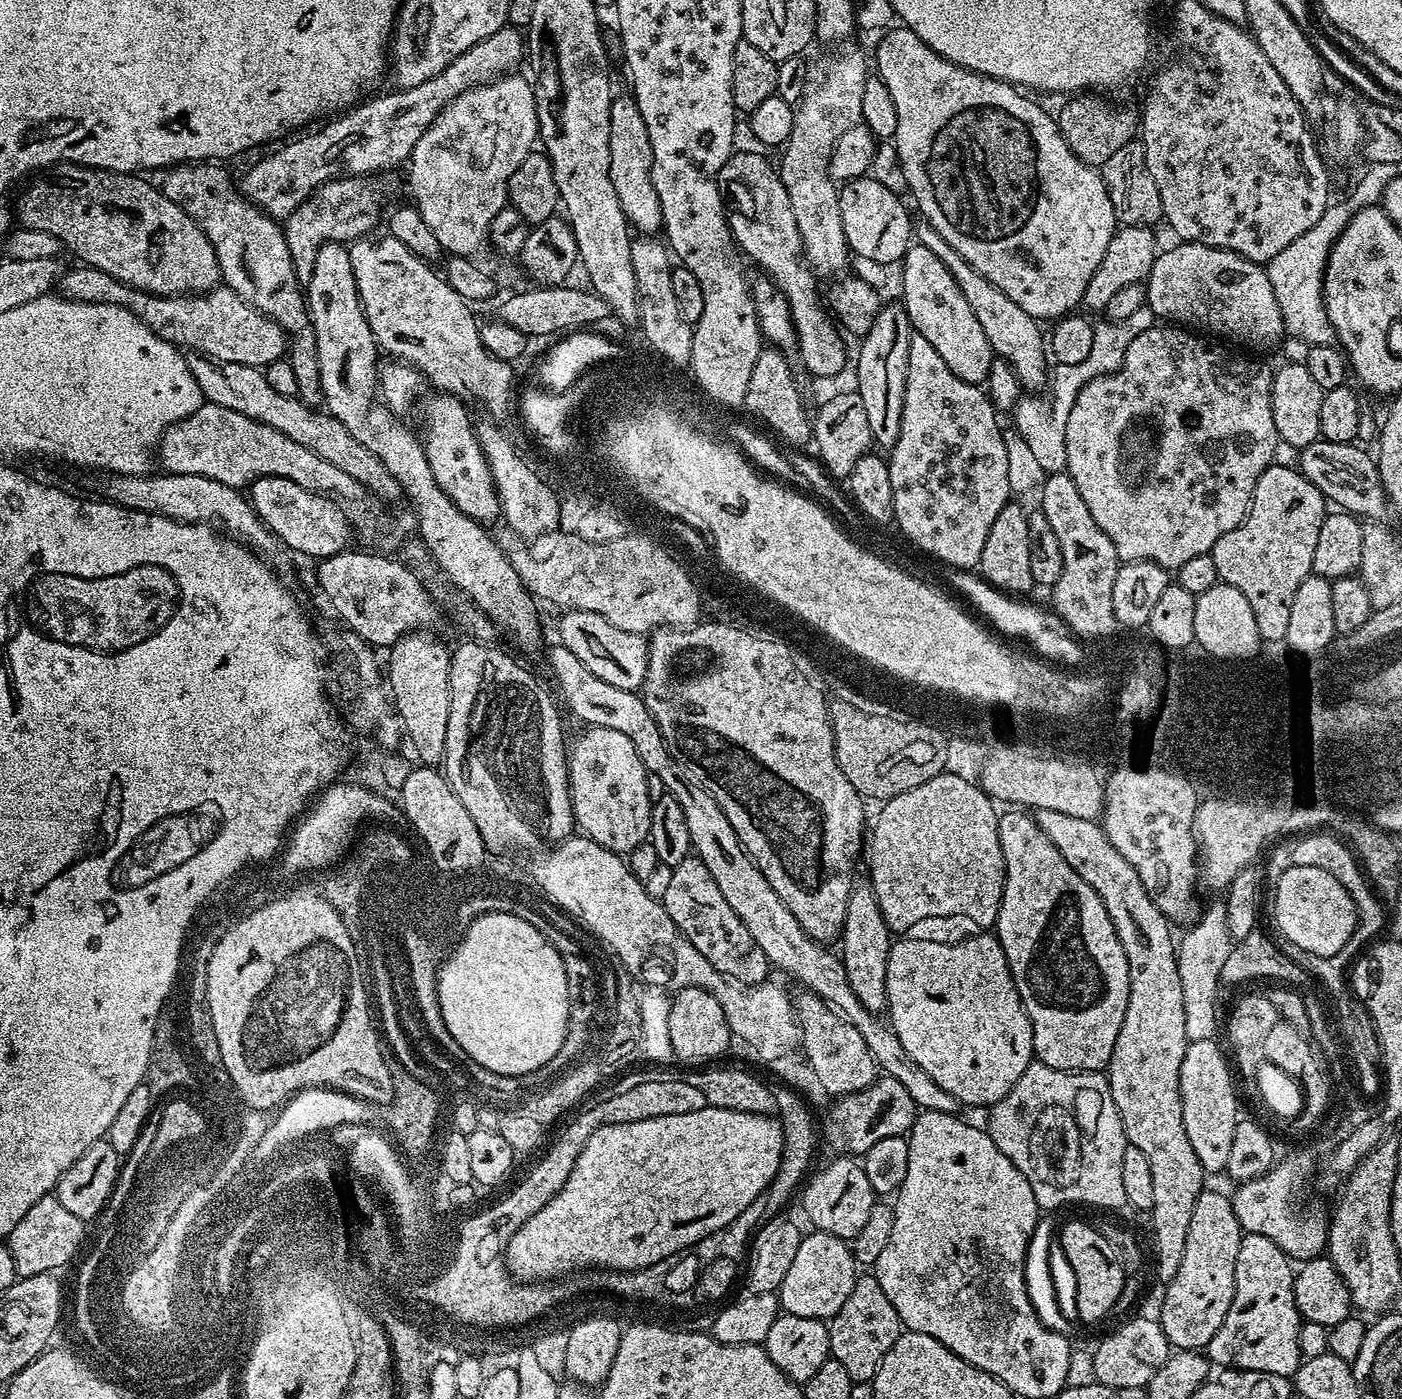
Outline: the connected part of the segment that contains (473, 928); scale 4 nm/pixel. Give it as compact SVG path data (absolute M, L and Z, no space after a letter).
M486 912L477 918L460 937L454 951L441 963L436 977L437 1000L440 1003L441 1016L445 1022L445 1033L461 1047L461 1053L473 1065L481 1064L499 1076L531 1077L534 1070L546 1066L554 1054L558 1054L562 1042L568 1033L568 987L566 986L566 970L564 957L552 943L532 925L531 920L524 920L516 912Z

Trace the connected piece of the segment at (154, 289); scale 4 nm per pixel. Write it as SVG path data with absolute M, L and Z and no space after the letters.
M61 163L59 166L51 169L49 180L36 180L32 184L32 188L28 188L24 192L24 204L15 205L14 216L18 221L19 227L29 228L30 230L42 230L45 234L54 234L54 238L58 238L60 244L77 256L81 265L89 268L97 268L106 274L110 274L110 278L114 278L118 282L127 284L129 288L137 288L140 292L148 292L152 296L186 296L189 294L199 294L209 292L211 288L217 287L221 283L220 267L218 266L218 258L214 254L214 246L210 242L210 238L206 238L206 234L194 222L194 218L190 218L190 214L186 214L186 210L182 210L182 206L174 206L174 202L170 198L166 198L166 194L159 187L155 188L152 184L144 181L145 177L140 174L131 172L103 172L100 168L84 168L80 164Z

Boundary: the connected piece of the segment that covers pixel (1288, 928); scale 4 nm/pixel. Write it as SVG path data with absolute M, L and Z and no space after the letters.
M1288 866L1276 880L1276 901L1272 904L1272 912L1276 915L1279 935L1285 936L1295 945L1299 945L1310 954L1330 956L1338 954L1356 929L1356 907L1342 882L1334 878L1326 870L1318 870L1318 866Z

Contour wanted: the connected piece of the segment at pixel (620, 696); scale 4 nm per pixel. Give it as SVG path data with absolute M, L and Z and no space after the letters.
M559 642L553 644L553 648L548 652L548 668L556 675L557 689L555 688L555 691L558 696L558 691L560 691L561 697L559 696L559 699L562 704L562 699L564 699L565 704L563 704L563 707L565 709L568 707L581 720L581 725L618 730L618 734L626 734L626 738L630 738L630 742L634 742L634 746L638 750L638 758L642 758L645 770L655 779L657 776L664 783L663 791L669 796L674 796L675 800L682 806L683 814L686 817L686 828L690 833L695 855L705 863L706 868L713 875L714 882L717 883L718 890L722 893L722 898L725 898L730 908L738 914L743 925L746 926L746 930L750 930L750 938L754 938L754 942L758 942L758 946L762 946L762 954L766 954L769 965L773 969L781 968L786 975L793 976L800 983L799 987L801 989L818 994L831 1008L836 1009L845 1020L849 1020L858 1030L858 1034L862 1034L866 1046L870 1046L870 1054L876 1060L877 1069L885 1076L898 1078L898 1082L902 1082L902 1086L906 1086L910 1098L914 1098L917 1109L925 1112L959 1113L962 1105L959 1100L954 1098L954 1094L946 1094L946 1090L942 1090L942 1086L938 1086L938 1082L934 1082L934 1078L930 1078L930 1074L926 1074L926 1070L922 1070L922 1066L918 1066L918 1062L914 1062L914 1058L910 1058L910 1054L906 1054L906 1050L902 1050L902 1042L898 1042L898 1038L891 1027L877 1013L866 1010L866 1006L862 1006L862 1002L858 1002L858 994L854 994L854 990L850 990L850 982L846 978L843 959L837 953L835 956L828 949L831 947L825 946L821 941L811 940L806 934L806 930L802 930L802 926L798 926L798 920L794 917L794 914L787 909L786 904L782 902L782 898L778 897L774 888L770 886L770 882L767 882L765 876L758 870L744 847L741 846L739 838L734 834L734 828L727 821L726 814L723 814L718 802L714 801L713 796L702 785L688 778L684 773L684 768L676 763L654 722L654 718L650 714L650 710L644 705L643 695L630 690L622 690L618 686L610 686L610 682L602 682L602 678L598 678L598 674L590 674L590 670L586 670L586 666L582 666L582 661L576 655L570 654L570 650L566 650L564 644Z

